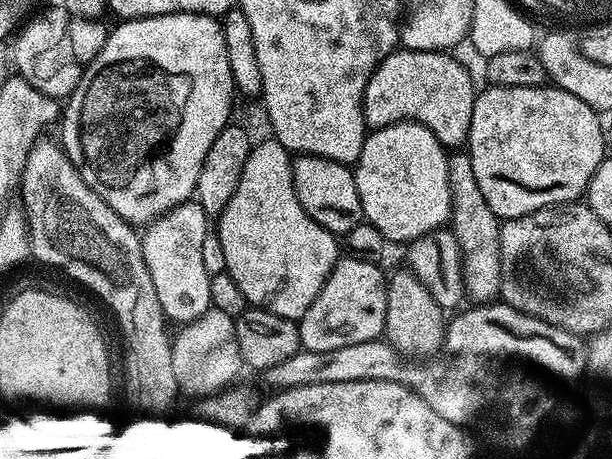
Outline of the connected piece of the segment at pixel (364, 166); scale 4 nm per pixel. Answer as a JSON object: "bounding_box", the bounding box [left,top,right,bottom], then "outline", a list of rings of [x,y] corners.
{"bounding_box":[354,121,453,243],"outline":[[[398,121],[394,125],[371,130],[362,143],[354,172],[364,220],[378,227],[378,231],[382,231],[390,243],[414,241],[449,224],[453,209],[448,153],[440,140],[424,125],[416,121]]]}

